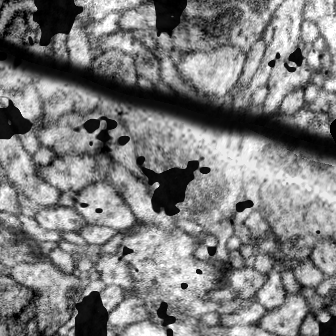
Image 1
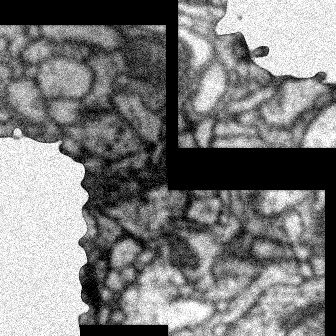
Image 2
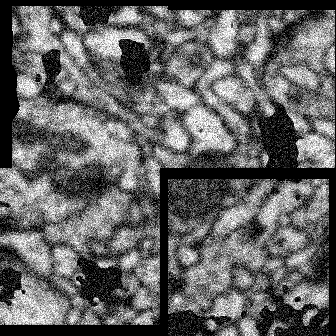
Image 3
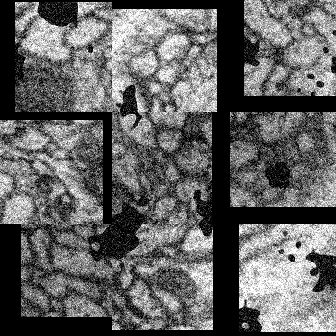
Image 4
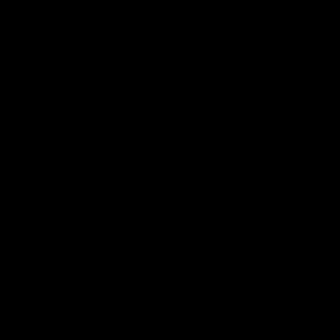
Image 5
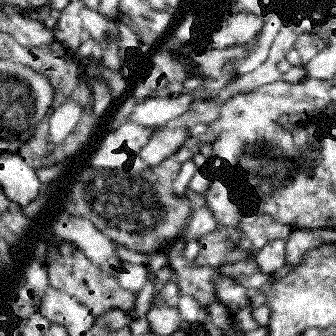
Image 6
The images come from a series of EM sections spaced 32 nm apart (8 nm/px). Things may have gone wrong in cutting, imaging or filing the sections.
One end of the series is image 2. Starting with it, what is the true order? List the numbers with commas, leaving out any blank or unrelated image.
2, 4, 6, 3, 1

